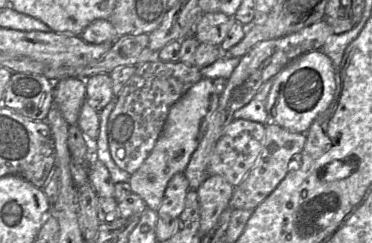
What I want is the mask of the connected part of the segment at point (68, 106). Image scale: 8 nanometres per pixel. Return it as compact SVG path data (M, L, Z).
M65 78L54 82L54 104L69 125L78 124L80 109L85 100L85 79Z

